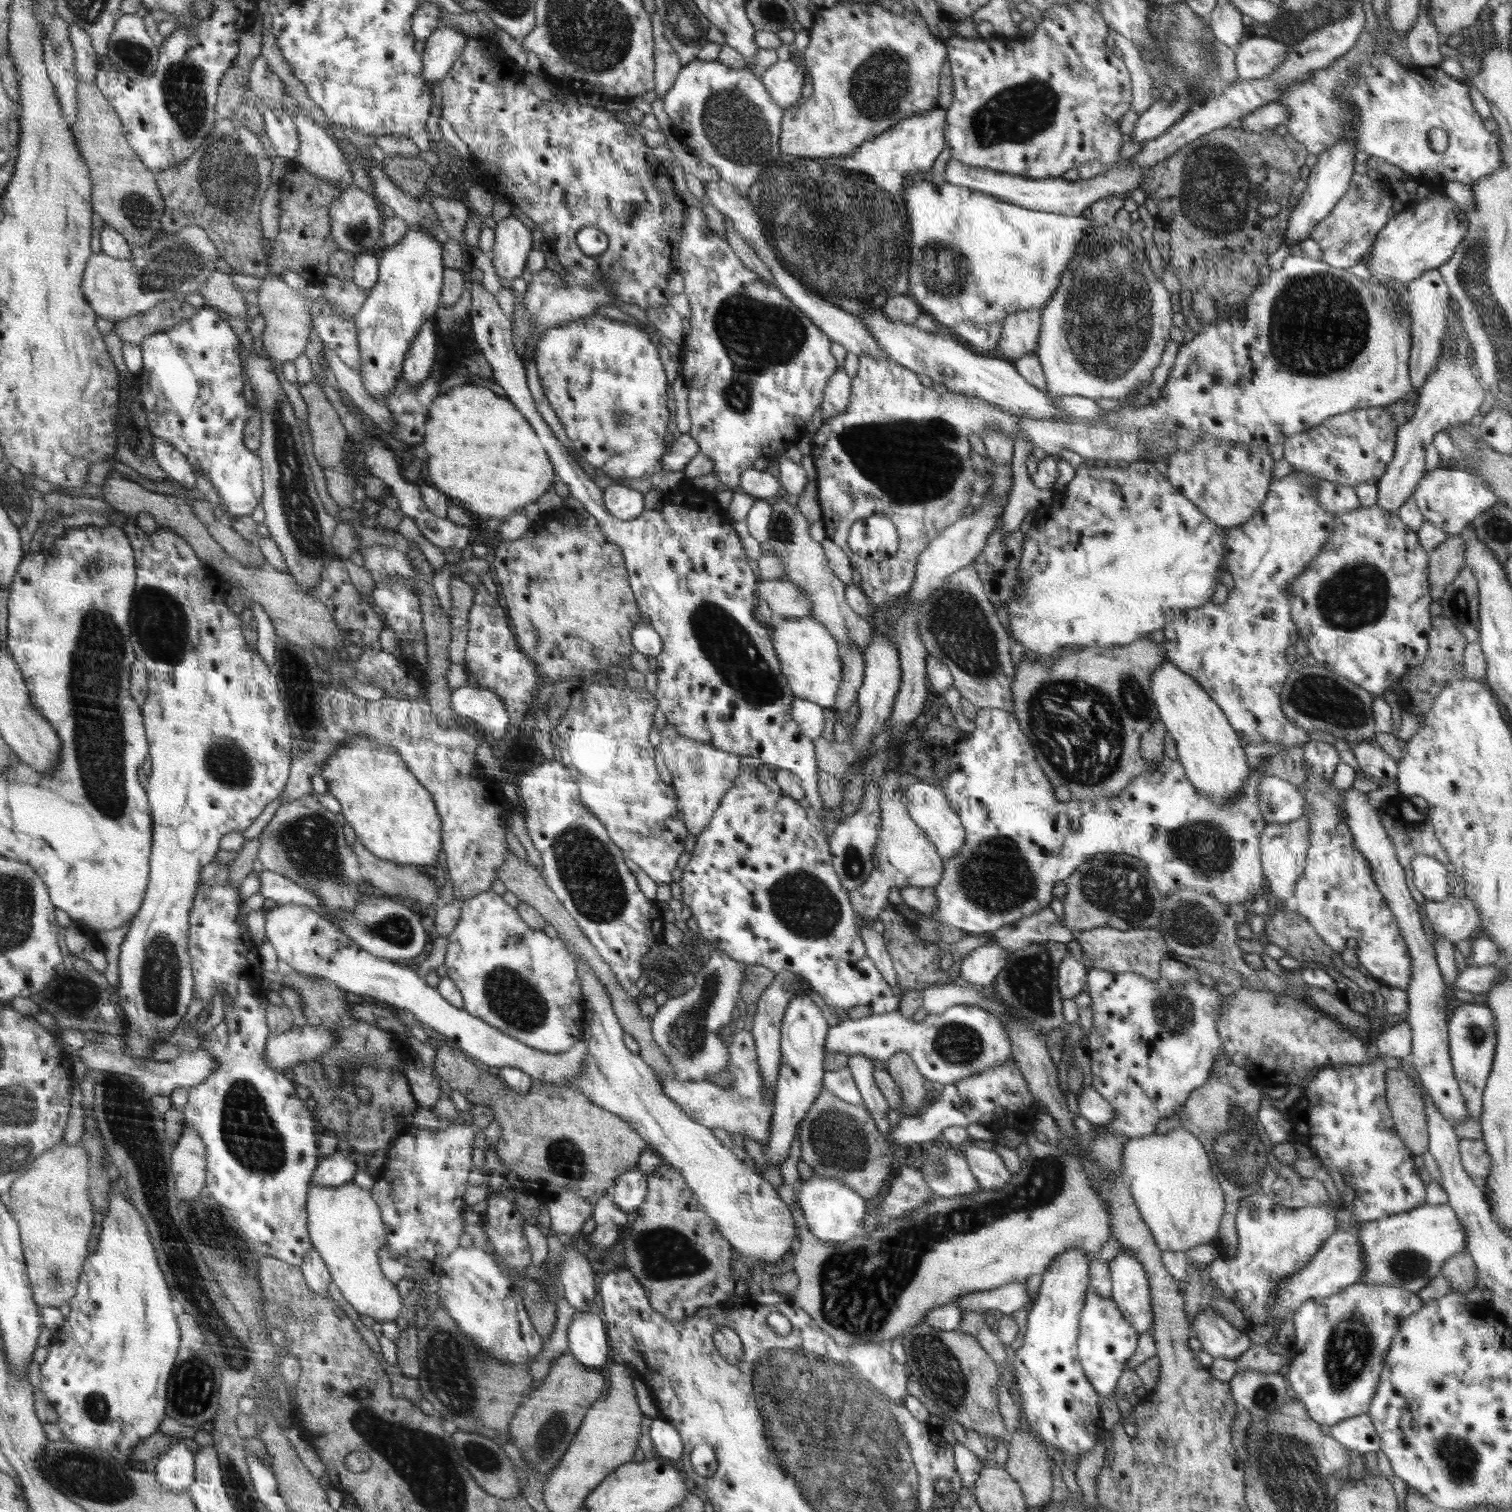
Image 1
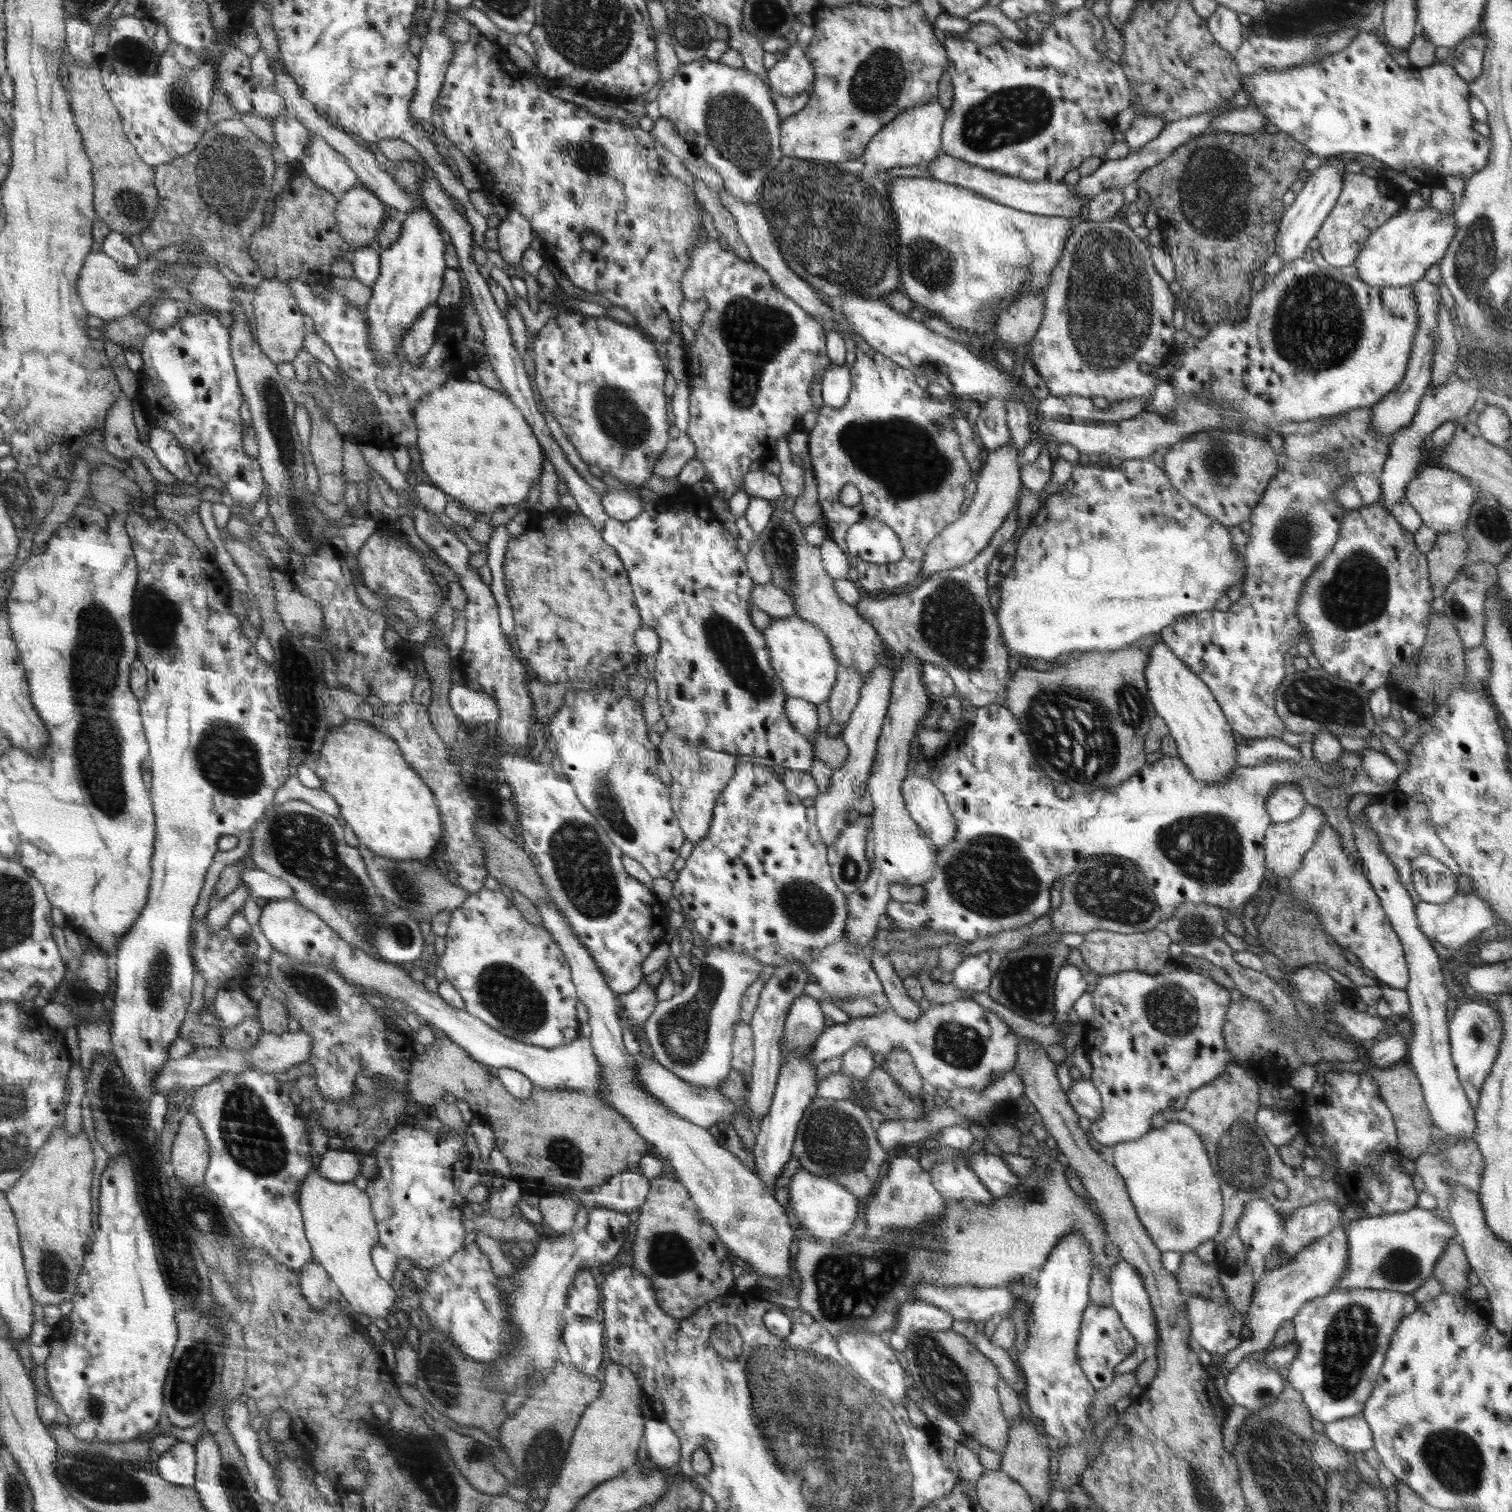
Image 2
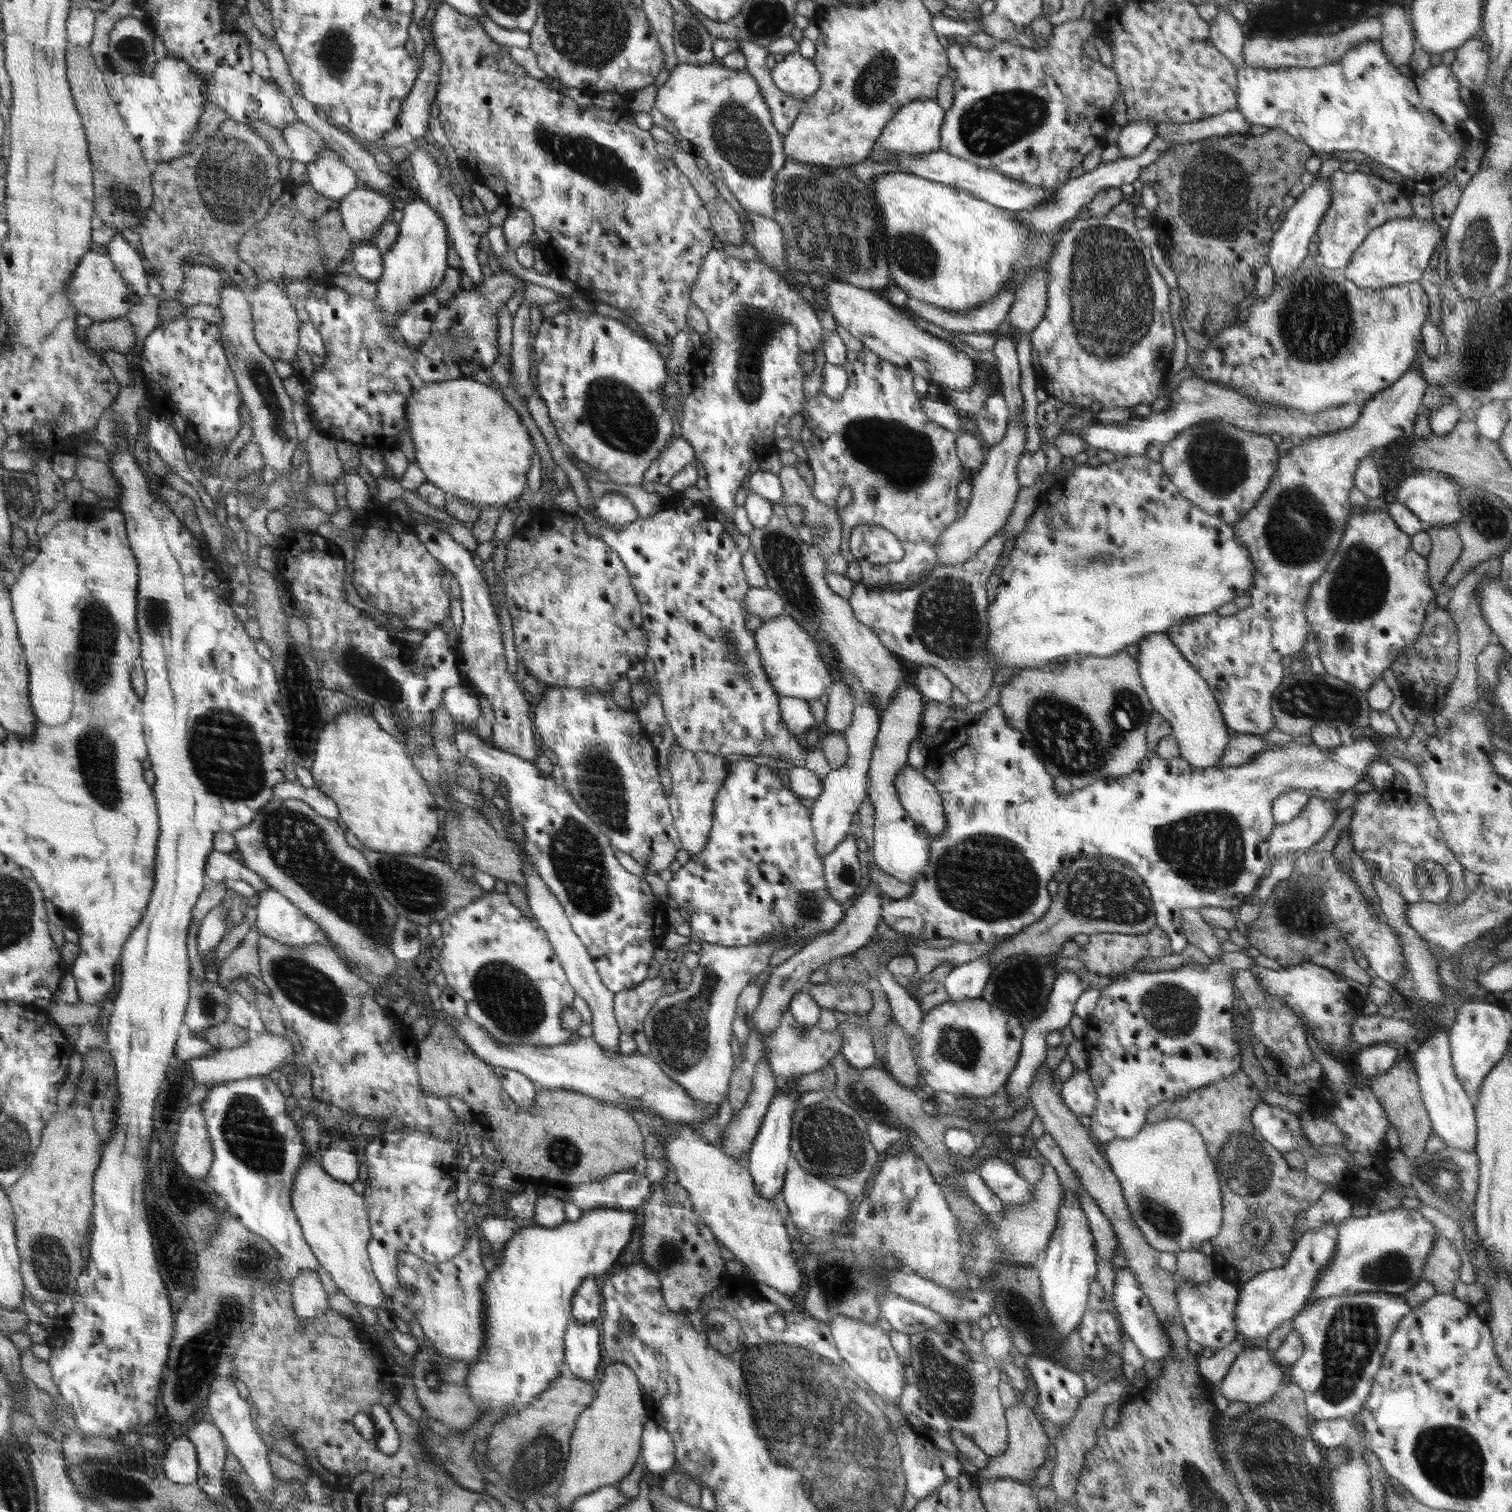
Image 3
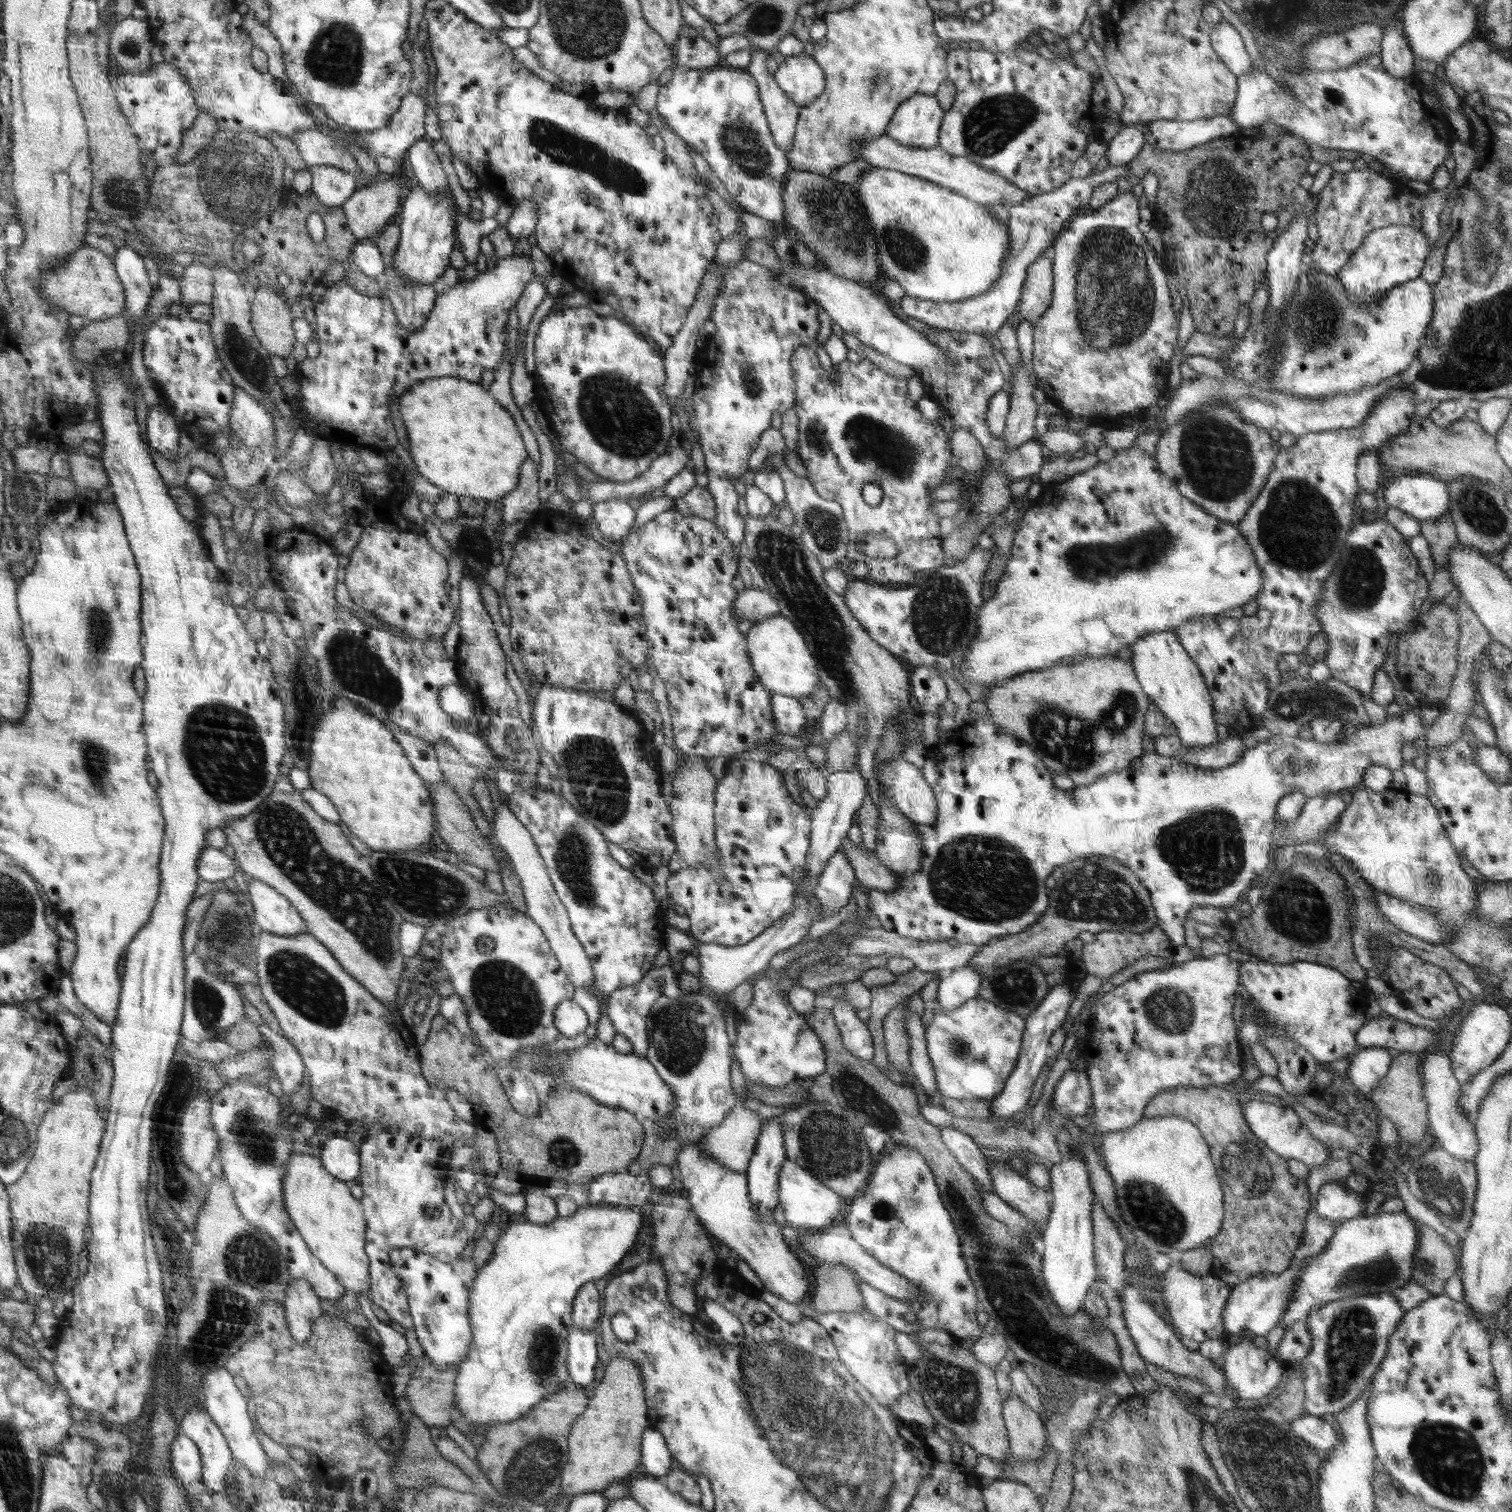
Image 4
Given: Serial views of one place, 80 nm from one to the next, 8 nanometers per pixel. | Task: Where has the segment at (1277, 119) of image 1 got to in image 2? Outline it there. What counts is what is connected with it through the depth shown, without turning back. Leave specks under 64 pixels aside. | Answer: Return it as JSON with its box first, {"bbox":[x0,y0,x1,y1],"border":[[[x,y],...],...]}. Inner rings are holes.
{"bbox":[1206,107,1269,134],"border":[[[1254,107],[1236,108],[1228,114],[1222,114],[1211,120],[1206,132],[1223,130],[1240,134],[1252,134],[1262,131],[1269,120]]]}

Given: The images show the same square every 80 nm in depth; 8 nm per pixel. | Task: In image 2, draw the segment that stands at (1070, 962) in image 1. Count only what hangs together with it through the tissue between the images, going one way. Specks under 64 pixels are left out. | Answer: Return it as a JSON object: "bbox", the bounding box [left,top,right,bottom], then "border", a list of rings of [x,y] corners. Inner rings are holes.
{"bbox":[1054,963,1087,1026],"border":[[[1065,963],[1058,971],[1055,982],[1054,1009],[1054,1026],[1064,1024],[1069,1019],[1068,1014],[1074,1007],[1076,1000],[1085,994],[1087,984],[1082,972],[1075,966]]]}

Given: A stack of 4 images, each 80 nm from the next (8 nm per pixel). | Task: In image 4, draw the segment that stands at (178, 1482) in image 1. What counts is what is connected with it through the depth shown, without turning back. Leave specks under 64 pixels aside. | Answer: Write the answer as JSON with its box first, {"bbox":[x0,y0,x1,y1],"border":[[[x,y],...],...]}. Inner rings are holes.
{"bbox":[171,1434,203,1486],"border":[[[181,1434],[171,1445],[171,1463],[173,1474],[182,1486],[200,1483],[203,1473],[202,1455],[188,1435]]]}

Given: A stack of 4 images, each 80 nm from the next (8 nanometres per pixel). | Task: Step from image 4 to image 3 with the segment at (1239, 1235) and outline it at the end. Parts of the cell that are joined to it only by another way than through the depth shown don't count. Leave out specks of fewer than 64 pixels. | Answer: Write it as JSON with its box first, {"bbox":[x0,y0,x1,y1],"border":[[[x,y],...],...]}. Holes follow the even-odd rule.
{"bbox":[1146,1070,1336,1286],"border":[[[1238,1070],[1232,1077],[1191,1090],[1188,1096],[1159,1102],[1146,1115],[1147,1123],[1181,1118],[1200,1132],[1215,1164],[1223,1196],[1223,1221],[1219,1233],[1210,1239],[1213,1248],[1210,1257],[1217,1277],[1234,1286],[1249,1282],[1265,1270],[1282,1268],[1297,1243],[1297,1216],[1308,1210],[1326,1189],[1336,1190],[1336,1184],[1320,1182],[1304,1170],[1292,1170],[1284,1155],[1260,1137],[1252,1124],[1251,1114],[1260,1103],[1261,1093],[1250,1078]],[[1255,1214],[1269,1218],[1271,1222],[1271,1235],[1265,1244],[1263,1242],[1262,1250],[1252,1248],[1243,1235],[1243,1224],[1250,1222]]]}

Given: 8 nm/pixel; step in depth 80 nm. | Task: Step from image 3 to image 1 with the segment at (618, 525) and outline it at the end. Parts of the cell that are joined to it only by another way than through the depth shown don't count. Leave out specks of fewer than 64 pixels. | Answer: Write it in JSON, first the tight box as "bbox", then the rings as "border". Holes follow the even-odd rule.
{"bbox":[603,482,646,521],"border":[[[614,482],[603,491],[603,503],[615,518],[629,521],[646,512],[642,492]]]}

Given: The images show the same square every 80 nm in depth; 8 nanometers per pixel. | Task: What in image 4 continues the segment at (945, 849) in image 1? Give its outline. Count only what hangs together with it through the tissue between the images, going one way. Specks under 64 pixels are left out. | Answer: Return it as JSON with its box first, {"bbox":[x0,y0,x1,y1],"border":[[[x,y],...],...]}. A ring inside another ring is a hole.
{"bbox":[877,757,936,825],"border":[[[898,757],[879,768],[877,780],[888,791],[886,795],[890,797],[890,801],[912,822],[935,825],[936,796],[920,768],[903,757]]]}

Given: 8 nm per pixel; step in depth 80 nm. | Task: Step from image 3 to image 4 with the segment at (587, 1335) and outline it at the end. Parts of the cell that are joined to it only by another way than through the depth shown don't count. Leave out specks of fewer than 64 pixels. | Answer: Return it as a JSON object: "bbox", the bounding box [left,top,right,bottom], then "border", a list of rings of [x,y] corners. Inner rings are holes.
{"bbox":[567,1326,598,1387],"border":[[[573,1326],[567,1341],[570,1347],[567,1356],[570,1381],[586,1387],[594,1380],[594,1368],[598,1362],[596,1334]]]}

